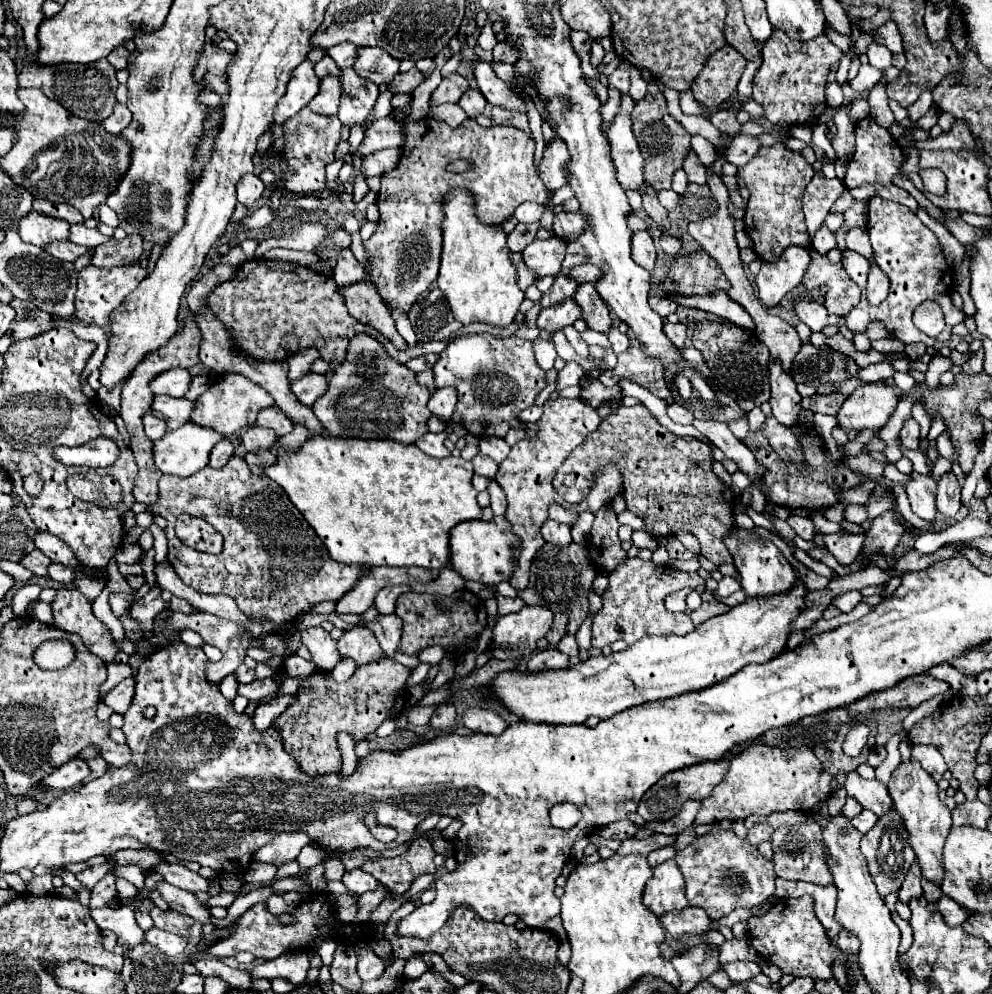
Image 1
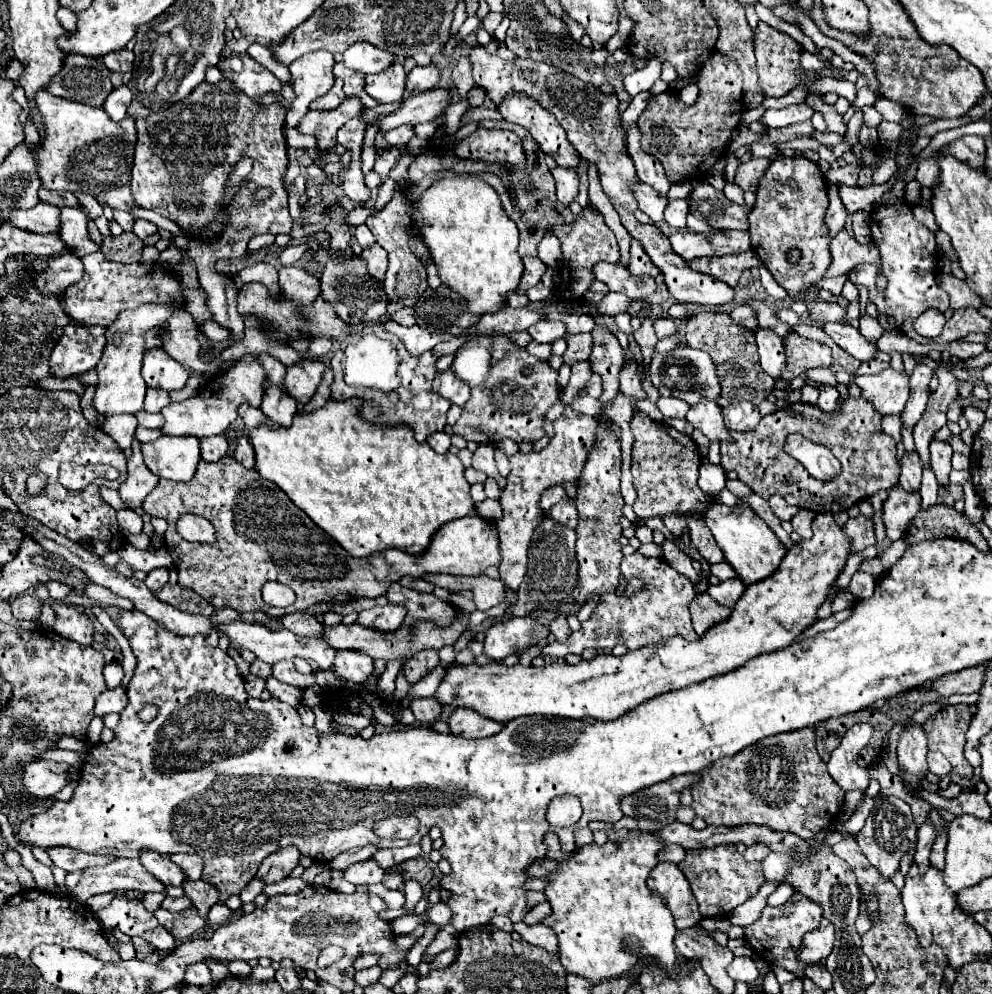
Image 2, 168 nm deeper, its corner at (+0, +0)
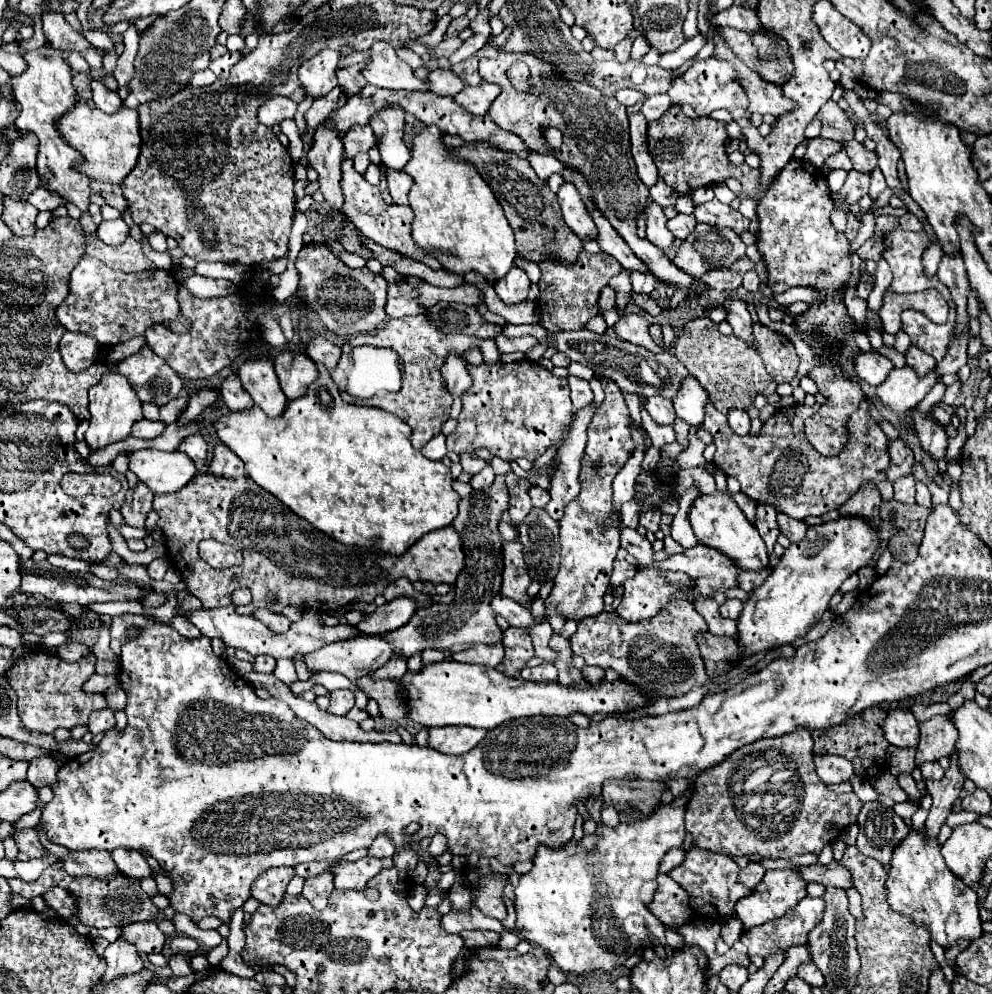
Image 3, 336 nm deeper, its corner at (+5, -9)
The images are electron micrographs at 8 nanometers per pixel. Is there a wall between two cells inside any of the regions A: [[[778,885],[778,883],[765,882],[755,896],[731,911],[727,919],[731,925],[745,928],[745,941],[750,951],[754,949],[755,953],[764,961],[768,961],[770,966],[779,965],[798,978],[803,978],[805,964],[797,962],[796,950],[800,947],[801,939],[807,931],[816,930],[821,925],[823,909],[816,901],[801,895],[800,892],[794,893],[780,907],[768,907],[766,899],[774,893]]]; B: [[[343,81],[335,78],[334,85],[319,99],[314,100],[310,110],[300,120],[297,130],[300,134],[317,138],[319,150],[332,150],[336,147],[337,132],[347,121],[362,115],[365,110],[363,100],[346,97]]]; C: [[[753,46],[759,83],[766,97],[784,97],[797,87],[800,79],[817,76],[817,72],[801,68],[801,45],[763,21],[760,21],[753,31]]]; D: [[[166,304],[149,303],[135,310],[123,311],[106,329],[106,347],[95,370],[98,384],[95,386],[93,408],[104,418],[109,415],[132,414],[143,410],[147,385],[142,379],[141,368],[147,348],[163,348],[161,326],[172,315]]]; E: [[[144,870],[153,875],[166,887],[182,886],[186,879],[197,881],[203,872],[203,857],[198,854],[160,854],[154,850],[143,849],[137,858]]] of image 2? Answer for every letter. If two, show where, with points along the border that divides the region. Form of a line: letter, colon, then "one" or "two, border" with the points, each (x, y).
A: two, border (766, 905), (759, 917), (744, 927)
B: two, border (346, 97), (340, 104), (329, 110), (310, 109)
C: one
D: one
E: two, border (168, 858), (179, 866), (187, 878)

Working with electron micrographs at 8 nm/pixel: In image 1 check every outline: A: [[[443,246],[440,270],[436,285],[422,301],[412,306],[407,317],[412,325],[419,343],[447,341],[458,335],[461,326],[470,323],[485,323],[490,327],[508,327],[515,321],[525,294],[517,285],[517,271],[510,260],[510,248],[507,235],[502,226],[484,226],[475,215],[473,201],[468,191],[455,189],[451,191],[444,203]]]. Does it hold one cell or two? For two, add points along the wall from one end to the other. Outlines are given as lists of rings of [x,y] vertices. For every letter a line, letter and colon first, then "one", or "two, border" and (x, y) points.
A: two, border (436, 284), (447, 301), (452, 316), (461, 325)

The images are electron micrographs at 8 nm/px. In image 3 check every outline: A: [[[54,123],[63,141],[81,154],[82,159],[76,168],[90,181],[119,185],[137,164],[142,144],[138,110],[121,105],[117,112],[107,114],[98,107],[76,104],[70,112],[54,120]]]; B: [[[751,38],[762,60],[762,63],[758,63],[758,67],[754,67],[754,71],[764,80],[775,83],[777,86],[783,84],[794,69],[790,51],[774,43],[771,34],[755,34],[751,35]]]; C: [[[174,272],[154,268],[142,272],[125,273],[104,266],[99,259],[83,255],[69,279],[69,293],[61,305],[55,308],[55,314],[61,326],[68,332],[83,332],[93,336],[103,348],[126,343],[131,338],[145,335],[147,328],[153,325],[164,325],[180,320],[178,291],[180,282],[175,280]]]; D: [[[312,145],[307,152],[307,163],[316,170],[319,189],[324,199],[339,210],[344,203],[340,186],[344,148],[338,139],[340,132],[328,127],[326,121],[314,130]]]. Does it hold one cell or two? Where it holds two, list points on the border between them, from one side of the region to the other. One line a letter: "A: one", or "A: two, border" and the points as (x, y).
A: one
B: one
C: one
D: one

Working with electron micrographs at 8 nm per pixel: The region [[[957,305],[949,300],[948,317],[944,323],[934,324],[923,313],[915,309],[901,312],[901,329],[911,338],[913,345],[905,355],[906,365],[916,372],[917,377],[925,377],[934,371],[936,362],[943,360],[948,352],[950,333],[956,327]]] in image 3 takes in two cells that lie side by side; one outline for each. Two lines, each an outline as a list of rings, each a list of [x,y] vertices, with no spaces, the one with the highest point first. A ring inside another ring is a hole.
[[[949,300],[948,317],[944,323],[934,324],[915,309],[901,312],[901,329],[911,338],[911,343],[929,354],[936,362],[943,360],[948,352],[950,333],[956,327],[957,305]]]
[[[912,345],[906,353],[906,365],[916,372],[917,377],[925,377],[928,372],[932,372],[936,368],[936,361],[929,354],[923,352],[923,349]]]

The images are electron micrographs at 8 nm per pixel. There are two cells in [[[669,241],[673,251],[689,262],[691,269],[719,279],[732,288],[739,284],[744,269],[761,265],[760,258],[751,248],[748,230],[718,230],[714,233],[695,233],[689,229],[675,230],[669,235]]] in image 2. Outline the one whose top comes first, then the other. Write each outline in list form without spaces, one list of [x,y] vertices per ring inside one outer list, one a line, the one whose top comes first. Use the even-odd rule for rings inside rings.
[[[675,230],[669,235],[669,241],[673,251],[686,262],[699,257],[738,254],[751,248],[748,230],[718,230],[714,233]]]
[[[749,248],[738,254],[727,254],[719,257],[699,257],[689,262],[690,268],[699,273],[712,276],[723,281],[729,287],[736,288],[744,269],[752,269],[761,265],[756,252]]]

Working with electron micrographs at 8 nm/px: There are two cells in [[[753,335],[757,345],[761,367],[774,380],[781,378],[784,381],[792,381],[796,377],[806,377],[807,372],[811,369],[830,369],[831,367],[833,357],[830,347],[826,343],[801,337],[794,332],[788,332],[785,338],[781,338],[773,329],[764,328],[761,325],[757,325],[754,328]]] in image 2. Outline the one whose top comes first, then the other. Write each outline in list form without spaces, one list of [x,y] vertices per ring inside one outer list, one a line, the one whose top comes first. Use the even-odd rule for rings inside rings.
[[[757,325],[753,330],[763,371],[774,380],[782,377],[786,367],[783,338],[770,328]]]
[[[788,332],[783,338],[786,367],[781,379],[792,381],[796,377],[806,377],[811,369],[829,368],[833,357],[826,343],[801,337],[794,332]]]

